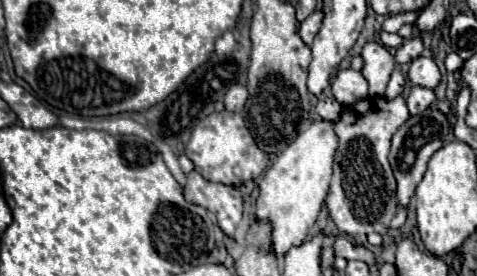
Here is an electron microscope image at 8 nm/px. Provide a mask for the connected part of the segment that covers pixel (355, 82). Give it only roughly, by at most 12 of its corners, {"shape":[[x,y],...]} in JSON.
{"shape":[[342,69],[332,81],[340,105],[368,97],[360,71]]}

